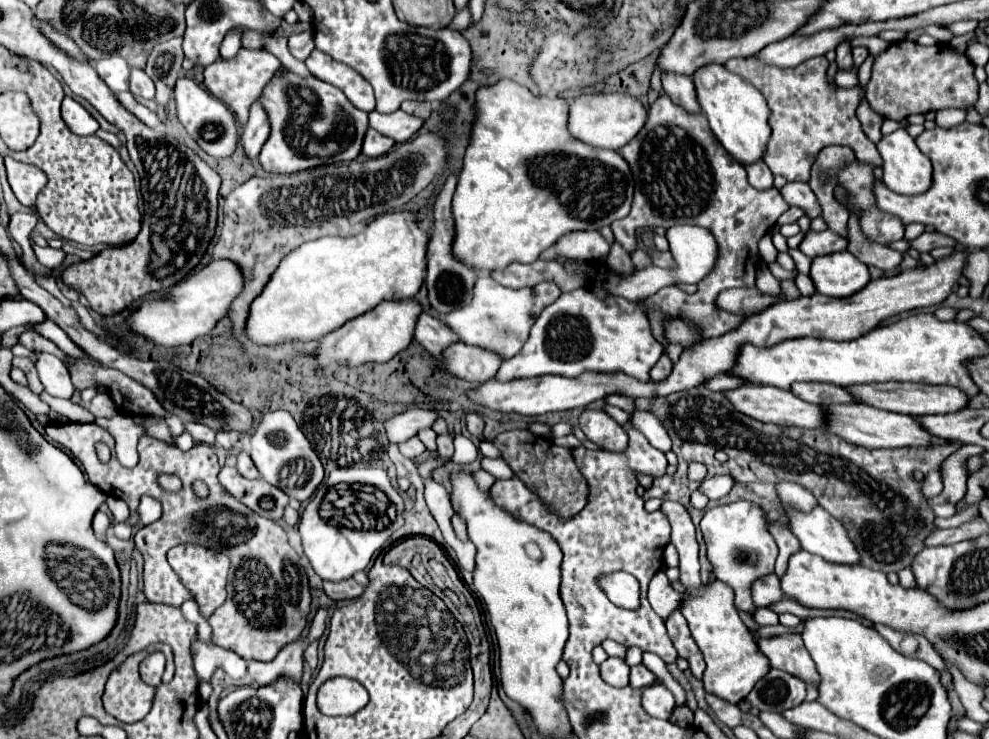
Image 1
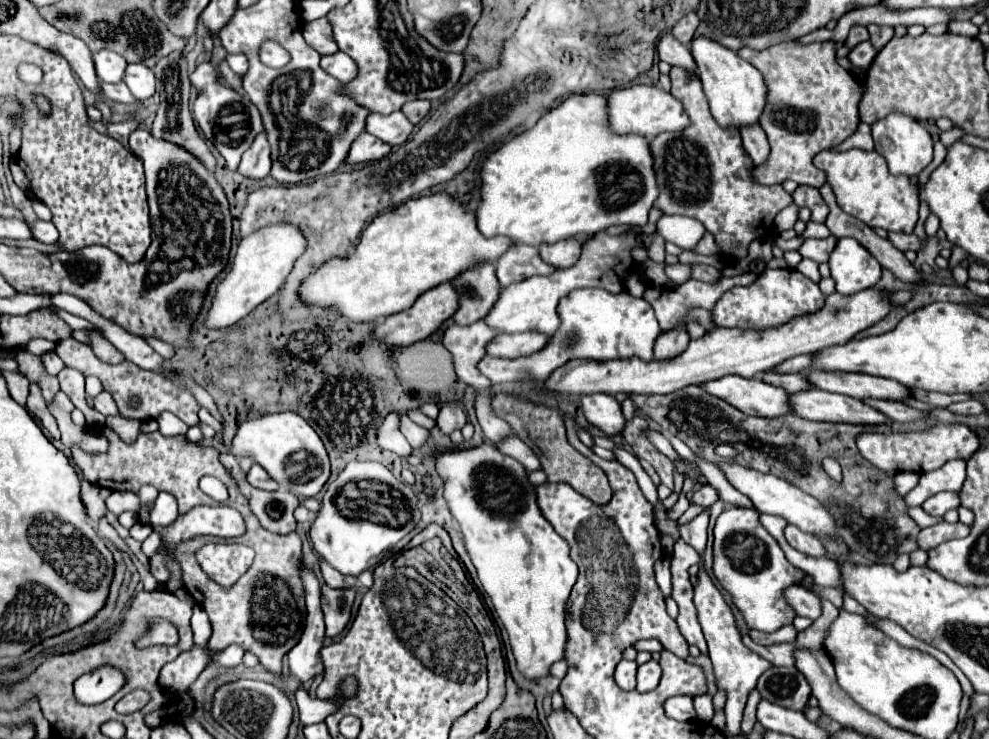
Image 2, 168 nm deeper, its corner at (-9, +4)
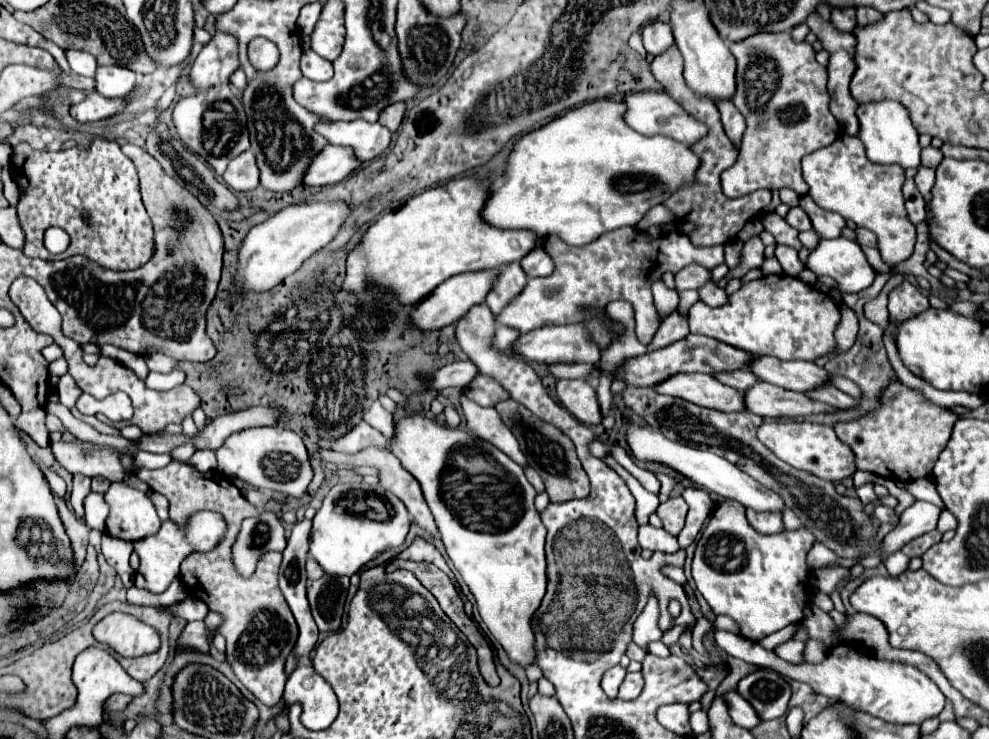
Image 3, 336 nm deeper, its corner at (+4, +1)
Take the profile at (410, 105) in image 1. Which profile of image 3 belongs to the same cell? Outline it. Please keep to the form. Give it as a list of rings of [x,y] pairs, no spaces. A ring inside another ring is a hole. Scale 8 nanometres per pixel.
[[[397,102],[397,104],[387,106],[387,108],[381,112],[379,122],[381,122],[383,126],[387,126],[389,130],[393,130],[393,132],[395,132],[395,130],[399,128],[399,124],[401,124],[403,116],[405,116],[405,102]]]

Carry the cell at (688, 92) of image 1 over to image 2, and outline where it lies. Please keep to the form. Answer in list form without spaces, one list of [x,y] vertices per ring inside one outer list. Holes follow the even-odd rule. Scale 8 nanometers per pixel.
[[[668,31],[668,33],[664,33],[660,37],[660,41],[658,41],[658,55],[660,55],[660,61],[666,61],[670,65],[680,65],[686,71],[696,71],[694,57],[692,57],[690,49],[686,45],[682,45],[672,35],[672,31]]]

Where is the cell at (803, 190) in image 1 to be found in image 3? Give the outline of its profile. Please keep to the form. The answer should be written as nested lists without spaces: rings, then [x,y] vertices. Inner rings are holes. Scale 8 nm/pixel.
[[[793,206],[793,208],[789,210],[789,214],[785,216],[785,220],[787,220],[793,228],[797,228],[797,230],[809,230],[809,228],[811,228],[811,220],[809,220],[809,216],[803,212],[801,206]]]

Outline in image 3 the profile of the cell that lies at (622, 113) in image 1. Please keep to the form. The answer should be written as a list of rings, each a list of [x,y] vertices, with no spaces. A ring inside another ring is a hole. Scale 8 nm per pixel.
[[[629,92],[623,102],[625,102],[623,120],[629,128],[637,130],[639,134],[645,134],[645,136],[661,134],[683,144],[693,144],[701,136],[705,136],[705,126],[693,120],[689,114],[685,114],[685,110],[681,110],[681,106],[665,92]]]

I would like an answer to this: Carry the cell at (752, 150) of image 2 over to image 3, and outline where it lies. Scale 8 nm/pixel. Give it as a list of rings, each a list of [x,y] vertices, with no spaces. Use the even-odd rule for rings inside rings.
[[[733,102],[717,104],[717,108],[721,112],[721,122],[723,122],[725,134],[729,136],[729,140],[735,146],[741,146],[741,138],[743,138],[743,132],[745,132],[745,118],[741,116],[741,112],[737,112]]]

